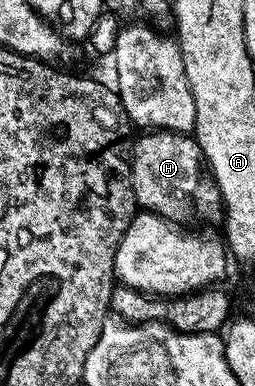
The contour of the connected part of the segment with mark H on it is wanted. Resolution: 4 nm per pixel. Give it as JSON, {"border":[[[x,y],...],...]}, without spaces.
{"border":[[[151,130],[143,135],[134,141],[129,156],[136,205],[176,222],[191,222],[187,220],[194,216],[220,219],[223,199],[215,179],[205,167],[203,151],[194,135],[162,130]]]}

